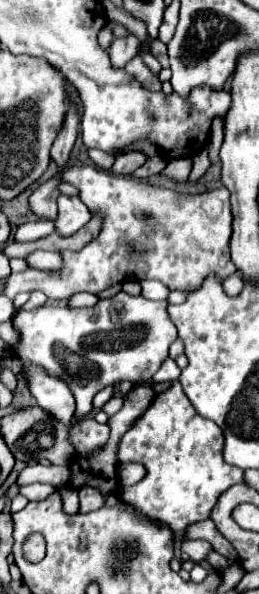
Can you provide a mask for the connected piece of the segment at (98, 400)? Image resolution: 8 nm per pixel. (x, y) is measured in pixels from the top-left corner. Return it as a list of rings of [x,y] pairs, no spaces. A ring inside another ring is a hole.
[[[109,385],[101,390],[99,393],[95,395],[93,398],[93,408],[101,409],[102,406],[114,395],[115,386]]]

